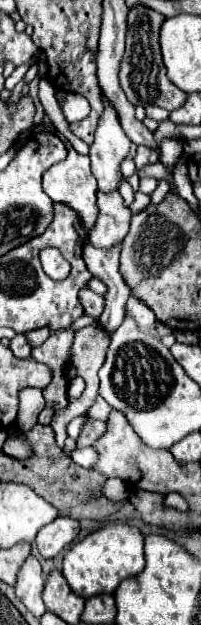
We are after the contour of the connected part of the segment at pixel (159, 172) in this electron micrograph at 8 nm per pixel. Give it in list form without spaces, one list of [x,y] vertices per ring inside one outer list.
[[[156,162],[155,164],[145,166],[144,168],[142,168],[142,170],[138,172],[138,176],[139,178],[153,177],[158,180],[169,180],[171,184],[169,192],[177,193],[172,174],[169,174],[169,172],[167,172],[166,168],[160,162]]]

